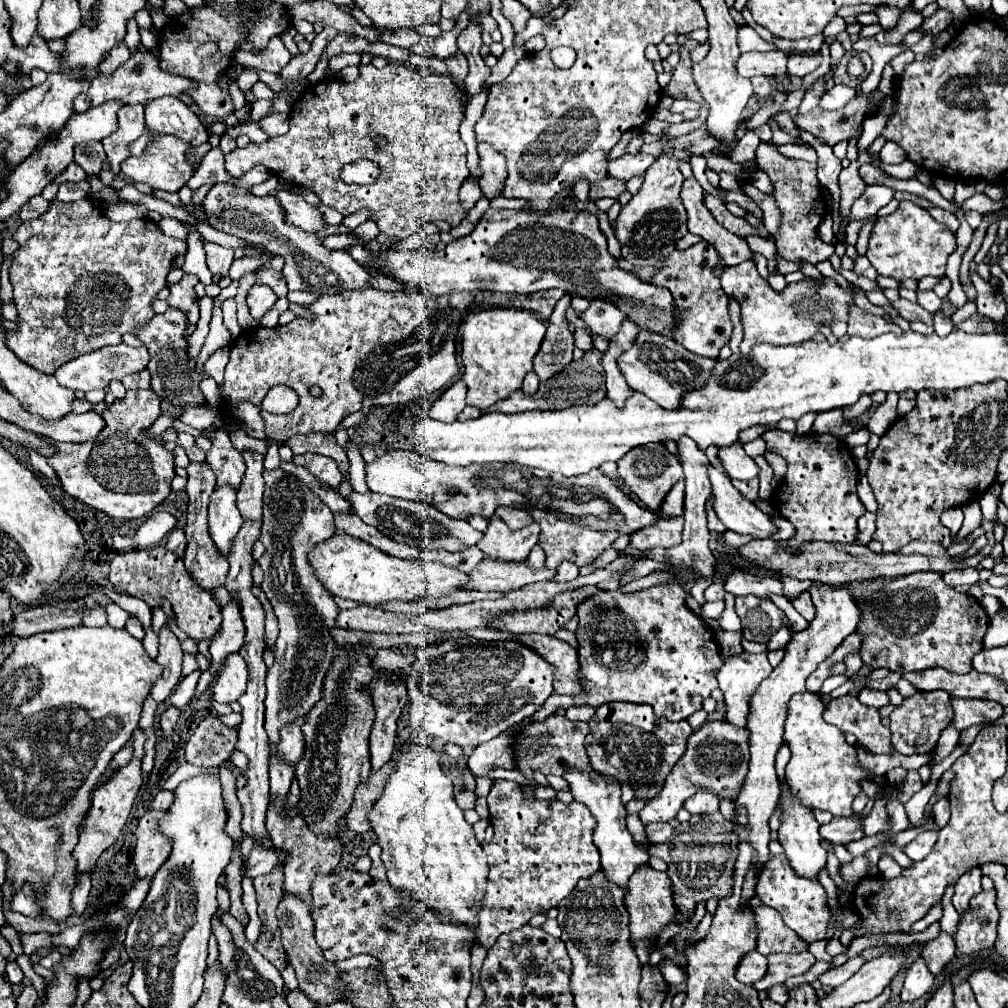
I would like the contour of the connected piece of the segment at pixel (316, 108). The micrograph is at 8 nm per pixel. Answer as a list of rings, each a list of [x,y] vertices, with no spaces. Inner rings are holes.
[[[389,63],[385,69],[375,69],[373,65],[363,65],[359,79],[353,83],[329,79],[309,85],[297,103],[293,103],[289,131],[285,135],[271,137],[265,143],[249,143],[243,149],[233,149],[225,155],[225,171],[231,177],[239,177],[253,165],[263,165],[267,171],[287,183],[311,187],[319,195],[321,203],[343,215],[349,215],[361,207],[369,207],[373,211],[373,219],[381,225],[381,233],[377,237],[381,247],[389,247],[393,239],[401,241],[417,233],[427,221],[441,219],[455,227],[465,217],[465,211],[457,203],[457,191],[469,177],[465,165],[465,143],[457,131],[459,123],[463,121],[463,105],[455,93],[457,85],[451,81],[451,77],[431,73],[427,67]],[[357,159],[371,159],[379,165],[385,165],[385,171],[371,185],[347,185],[339,179],[339,171],[345,163]]]

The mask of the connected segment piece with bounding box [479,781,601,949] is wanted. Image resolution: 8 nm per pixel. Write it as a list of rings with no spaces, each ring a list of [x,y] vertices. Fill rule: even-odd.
[[[495,781],[487,803],[495,835],[489,843],[483,843],[483,849],[489,855],[489,889],[495,891],[495,907],[491,907],[493,911],[481,911],[485,927],[479,931],[479,939],[489,949],[499,935],[523,927],[539,911],[557,907],[579,879],[595,875],[601,867],[599,851],[593,845],[595,819],[585,805],[565,805],[557,799],[529,801],[513,781]],[[581,847],[593,851],[581,851]]]

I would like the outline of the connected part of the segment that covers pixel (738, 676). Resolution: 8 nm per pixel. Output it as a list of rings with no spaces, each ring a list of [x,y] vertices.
[[[743,653],[739,657],[727,659],[727,663],[719,669],[717,681],[719,689],[725,695],[727,703],[727,719],[737,727],[747,725],[749,713],[749,699],[759,687],[759,683],[773,671],[771,663],[767,661],[765,653],[751,655]]]

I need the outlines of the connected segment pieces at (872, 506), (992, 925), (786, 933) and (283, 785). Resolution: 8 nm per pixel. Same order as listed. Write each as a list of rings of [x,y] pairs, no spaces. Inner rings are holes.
[[[862,475],[859,478],[857,492],[859,493],[859,497],[861,497],[861,501],[865,505],[867,511],[877,513],[878,505],[865,475]]]
[[[981,891],[979,895],[975,895],[971,899],[971,911],[959,921],[957,933],[953,935],[957,945],[957,955],[969,957],[983,949],[991,949],[997,939],[997,921],[999,921],[999,911],[995,907],[995,891]]]
[[[759,897],[750,901],[755,913],[755,921],[759,927],[759,945],[757,951],[761,955],[771,953],[801,953],[809,949],[809,943],[801,939],[793,929],[789,929],[783,919],[767,905],[761,905]]]
[[[271,759],[269,761],[269,795],[271,799],[279,799],[279,797],[287,797],[289,795],[289,787],[293,781],[293,767],[285,765],[279,759]]]

